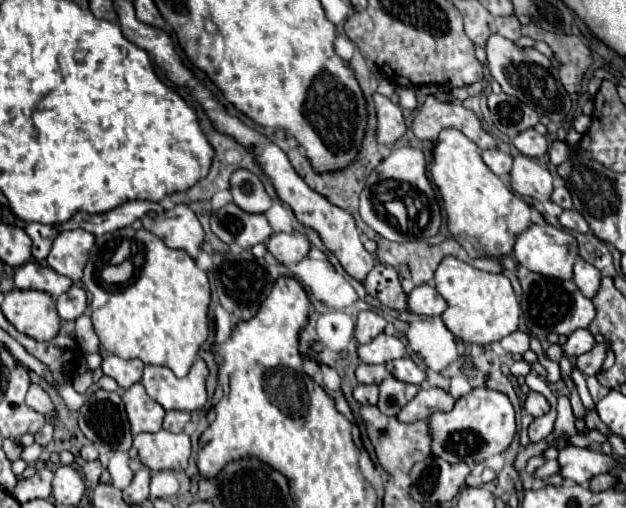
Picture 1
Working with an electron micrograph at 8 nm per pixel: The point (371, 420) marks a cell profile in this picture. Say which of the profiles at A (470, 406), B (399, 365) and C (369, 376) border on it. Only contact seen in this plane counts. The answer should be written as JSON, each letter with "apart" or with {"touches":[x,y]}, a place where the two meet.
{"A":{"touches":[429,437]},"B":"apart","C":"apart"}

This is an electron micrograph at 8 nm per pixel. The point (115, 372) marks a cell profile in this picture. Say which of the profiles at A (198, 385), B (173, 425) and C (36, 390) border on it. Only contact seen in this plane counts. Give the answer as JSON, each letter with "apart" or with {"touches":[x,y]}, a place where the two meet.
{"A":{"touches":[142,373]},"B":"apart","C":"apart"}

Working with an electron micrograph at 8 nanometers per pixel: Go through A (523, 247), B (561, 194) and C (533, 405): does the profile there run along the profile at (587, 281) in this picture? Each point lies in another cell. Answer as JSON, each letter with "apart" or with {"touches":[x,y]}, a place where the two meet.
{"A":{"touches":[572,267]},"B":"apart","C":"apart"}

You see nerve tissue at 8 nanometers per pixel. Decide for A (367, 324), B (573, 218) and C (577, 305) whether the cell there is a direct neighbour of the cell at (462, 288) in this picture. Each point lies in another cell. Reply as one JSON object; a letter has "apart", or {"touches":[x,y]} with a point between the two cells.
{"A":"apart","B":"apart","C":{"touches":[520,310]}}

